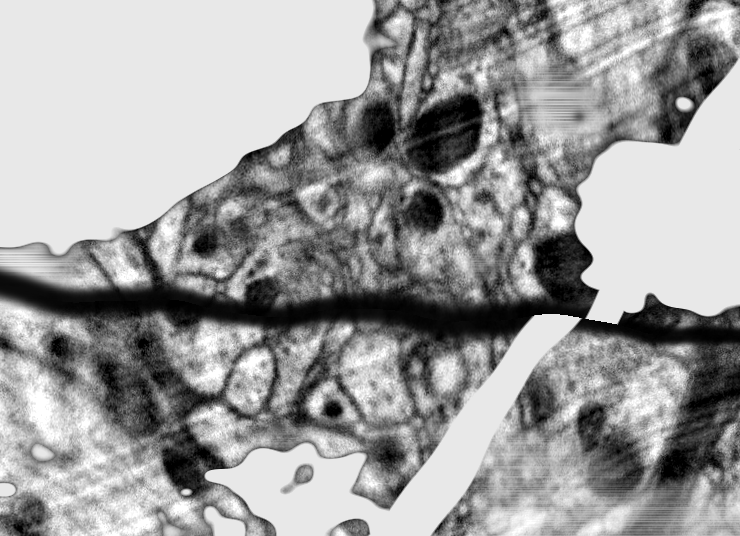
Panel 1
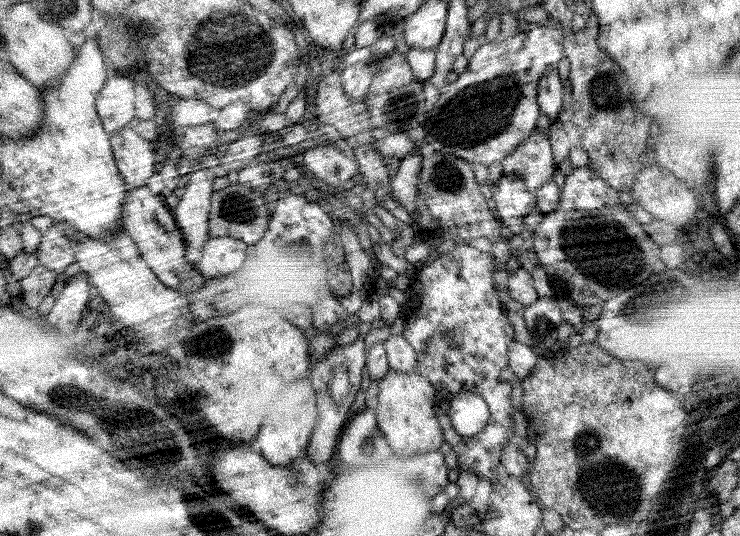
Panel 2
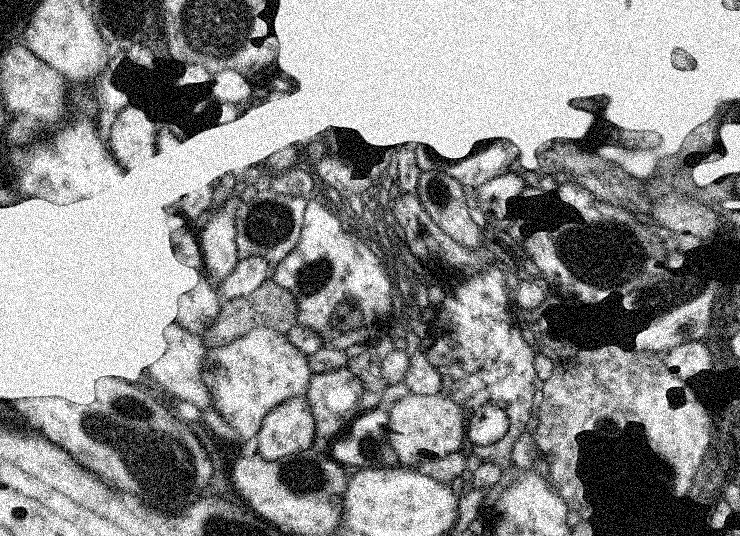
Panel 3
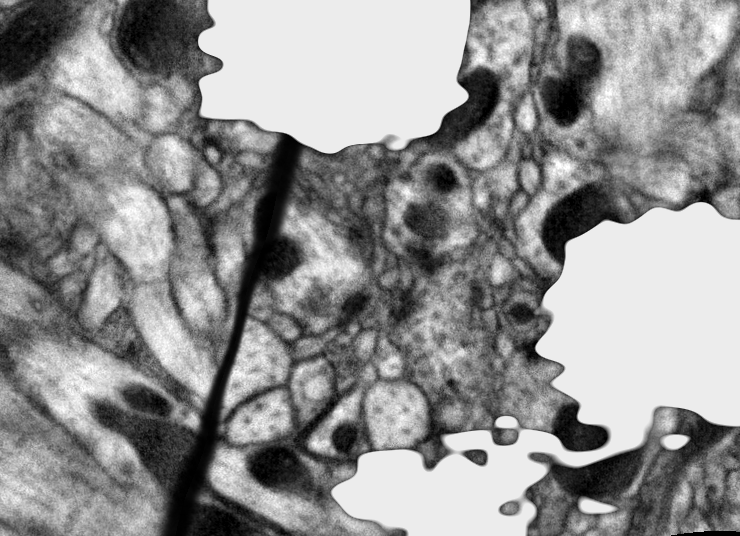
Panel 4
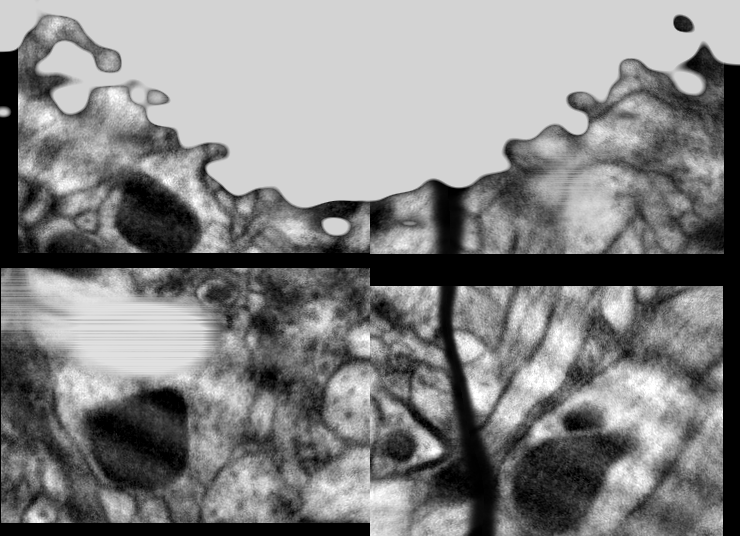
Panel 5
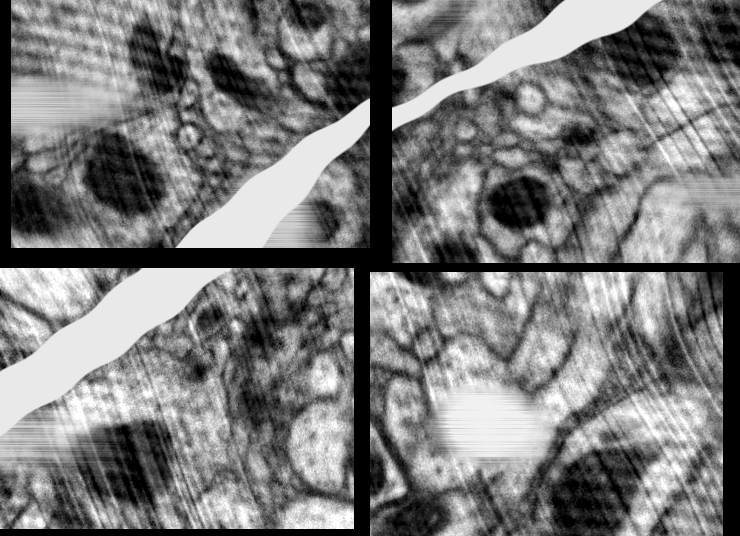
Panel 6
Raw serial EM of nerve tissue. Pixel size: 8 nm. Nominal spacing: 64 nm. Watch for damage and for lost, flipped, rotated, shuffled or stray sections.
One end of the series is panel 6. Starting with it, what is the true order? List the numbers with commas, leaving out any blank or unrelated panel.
6, 5, 4, 3, 2, 1

